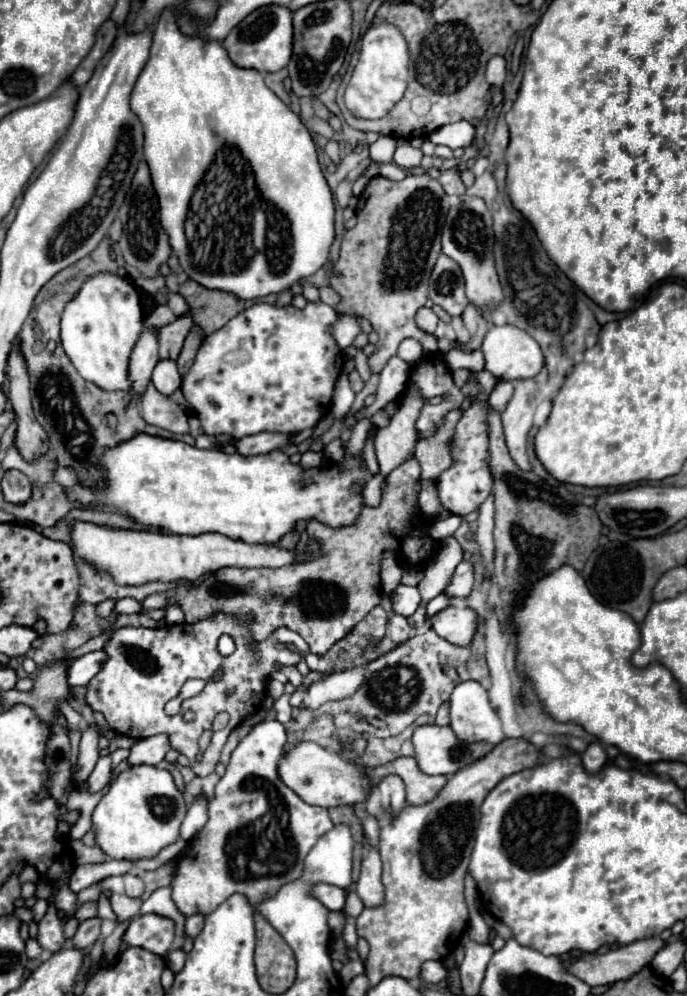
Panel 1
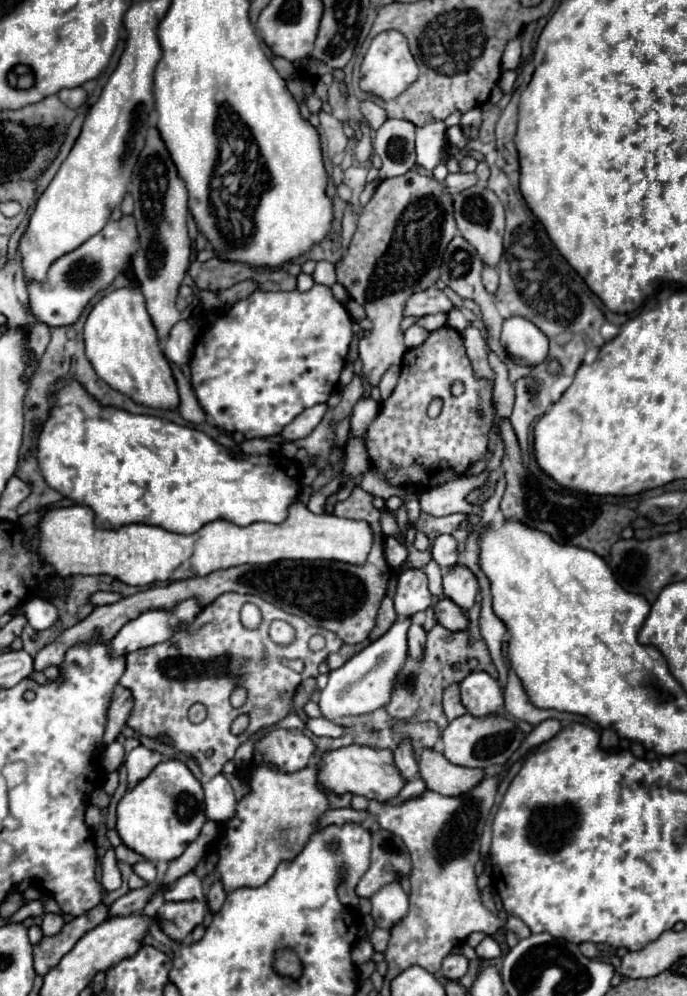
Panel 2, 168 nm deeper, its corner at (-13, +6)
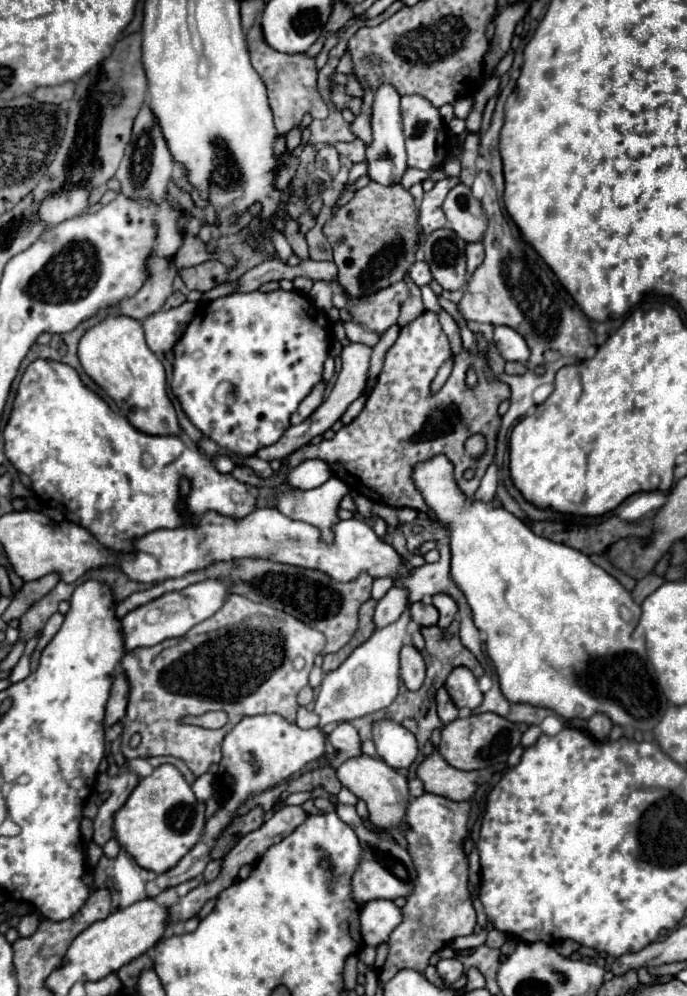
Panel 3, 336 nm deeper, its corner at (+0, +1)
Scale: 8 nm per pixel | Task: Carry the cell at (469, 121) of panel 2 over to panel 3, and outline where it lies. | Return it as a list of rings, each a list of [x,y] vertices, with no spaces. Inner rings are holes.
[[[462,97],[462,99],[456,99],[454,103],[454,113],[458,119],[466,119],[468,113],[472,109],[472,99],[470,97]]]

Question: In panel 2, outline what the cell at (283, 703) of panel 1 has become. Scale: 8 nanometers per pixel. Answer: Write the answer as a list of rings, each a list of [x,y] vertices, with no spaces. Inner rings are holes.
[[[319,716],[319,718],[305,718],[307,730],[311,730],[315,736],[331,736],[339,738],[343,734],[343,728],[339,724],[333,724],[331,720]]]

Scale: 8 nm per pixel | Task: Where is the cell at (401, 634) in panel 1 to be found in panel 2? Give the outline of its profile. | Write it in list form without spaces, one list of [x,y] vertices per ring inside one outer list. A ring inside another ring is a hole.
[[[411,624],[411,628],[409,628],[409,632],[407,632],[407,644],[409,644],[409,654],[413,656],[413,658],[419,658],[421,654],[423,654],[423,646],[425,646],[425,636],[427,636],[427,632],[423,630],[423,626],[419,626],[419,624]]]

